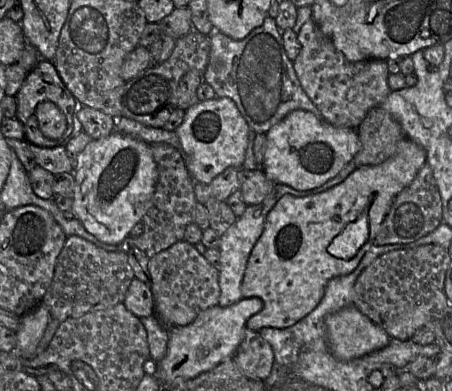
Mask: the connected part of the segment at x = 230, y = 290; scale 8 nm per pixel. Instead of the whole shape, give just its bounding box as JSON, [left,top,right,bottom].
[219,160,357,307]

